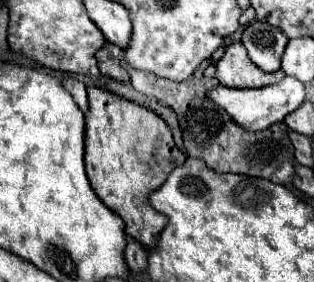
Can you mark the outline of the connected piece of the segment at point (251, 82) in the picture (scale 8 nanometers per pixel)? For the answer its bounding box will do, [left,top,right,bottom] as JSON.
[215,43,285,87]

